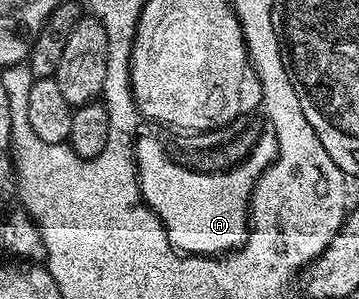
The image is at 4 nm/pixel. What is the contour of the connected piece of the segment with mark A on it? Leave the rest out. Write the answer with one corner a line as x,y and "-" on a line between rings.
266,130
257,142
246,163
228,168
226,172
198,172
193,167
173,158
160,146
150,149
143,162
140,162
140,177
143,187
148,188
150,205
167,228
178,250
192,256
220,256
224,246
236,245
244,236
244,206
252,195
248,191
248,182
264,175
269,166
279,157
280,145
275,131

